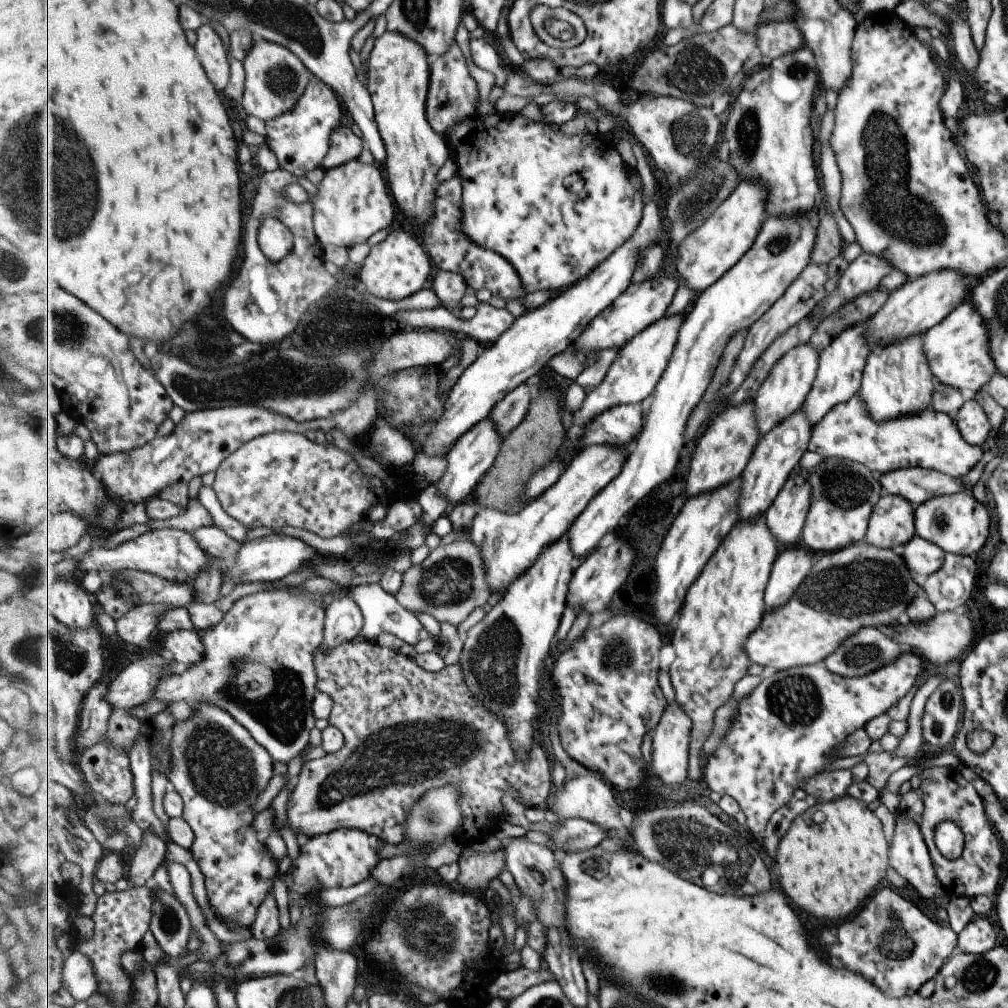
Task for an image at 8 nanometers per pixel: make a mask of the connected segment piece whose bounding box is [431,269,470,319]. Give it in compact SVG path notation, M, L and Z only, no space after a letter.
M438 269L431 281L434 291L447 307L457 318L462 318L461 308L462 300L470 290L470 285L463 275Z

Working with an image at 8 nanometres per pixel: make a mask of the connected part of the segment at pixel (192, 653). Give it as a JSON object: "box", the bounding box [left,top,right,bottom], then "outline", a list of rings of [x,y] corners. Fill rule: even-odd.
{"box":[164,629,206,669],"outline":[[[196,629],[178,630],[168,633],[164,644],[174,652],[174,659],[179,664],[185,664],[190,669],[204,659],[206,648],[202,637],[203,634]]]}

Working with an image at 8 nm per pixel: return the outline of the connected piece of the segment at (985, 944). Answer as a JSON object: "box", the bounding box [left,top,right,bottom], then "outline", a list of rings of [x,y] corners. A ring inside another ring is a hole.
{"box":[956,915,995,955],"outline":[[[975,915],[956,934],[956,951],[978,955],[995,946],[995,930],[985,917]]]}

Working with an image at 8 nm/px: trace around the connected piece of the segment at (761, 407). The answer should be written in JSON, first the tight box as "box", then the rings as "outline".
{"box":[754,343,820,438],"outline":[[[807,343],[800,344],[783,355],[772,368],[768,379],[761,385],[754,398],[762,438],[804,406],[807,394],[815,382],[816,371],[819,368],[819,356],[820,354],[815,347]]]}

